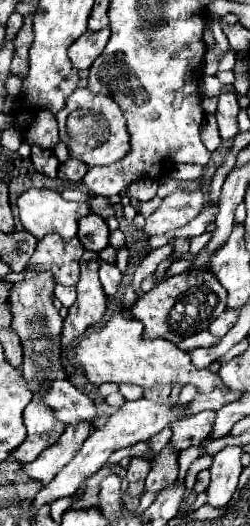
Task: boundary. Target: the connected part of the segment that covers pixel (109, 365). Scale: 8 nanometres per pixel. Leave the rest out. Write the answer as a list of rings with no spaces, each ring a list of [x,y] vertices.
[[[121,311],[113,313],[113,317],[101,325],[89,331],[75,347],[75,361],[85,371],[87,379],[95,385],[101,383],[135,383],[141,387],[153,387],[153,385],[193,385],[199,393],[209,393],[211,389],[219,389],[219,385],[225,385],[221,377],[209,369],[197,369],[189,355],[181,351],[177,345],[165,339],[145,339],[143,337],[143,325],[139,321],[125,319]]]

